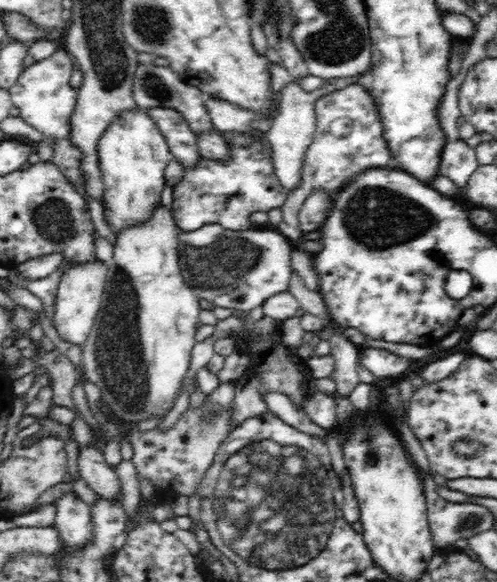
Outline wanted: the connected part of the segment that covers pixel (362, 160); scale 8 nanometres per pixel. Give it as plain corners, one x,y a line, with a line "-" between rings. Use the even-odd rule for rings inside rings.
358,83
349,84
316,100
315,132
304,160
302,183
300,187
289,191
287,199
280,207
284,218
275,228
294,244
292,259
298,259
300,263
304,263
310,255
308,247
301,241
303,232
299,223
299,214
306,199
317,190
326,194
336,193
354,175
368,168
384,169
388,161
392,161
392,154
383,136
383,125
376,102
367,89

